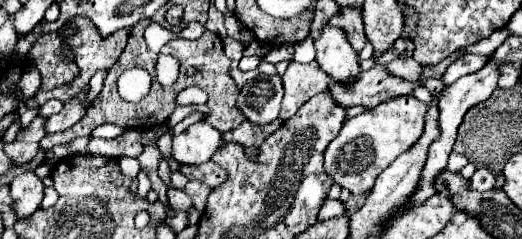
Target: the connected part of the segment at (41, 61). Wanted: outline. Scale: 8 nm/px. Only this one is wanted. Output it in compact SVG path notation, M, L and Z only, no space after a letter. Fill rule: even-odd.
M57 32L43 34L27 54L27 62L37 64L41 72L41 90L53 90L71 84L79 76L79 66L63 56L63 42Z

